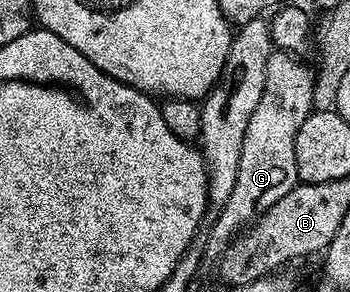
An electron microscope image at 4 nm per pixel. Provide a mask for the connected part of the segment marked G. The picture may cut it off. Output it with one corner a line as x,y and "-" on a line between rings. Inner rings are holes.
274,49
267,60
267,80
263,84
263,96
247,120
247,132
243,136
243,152
239,152
239,176
227,204
216,215
213,227
207,233
205,258
220,259
231,239
240,234
275,200
283,200
287,192
298,185
295,168
295,136
303,128
303,120
313,113
313,84
315,74
301,63
292,52

